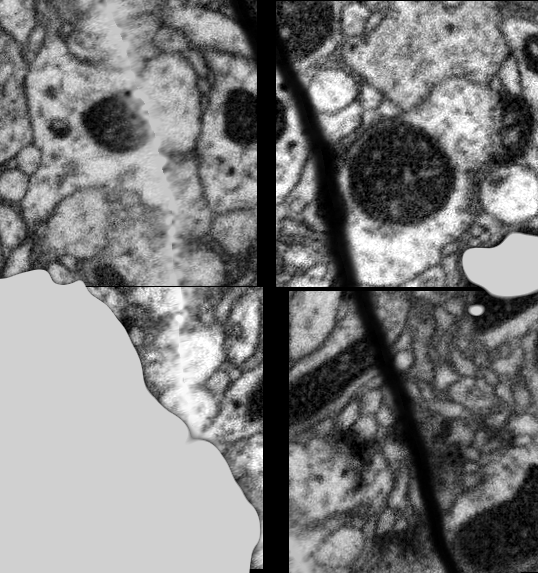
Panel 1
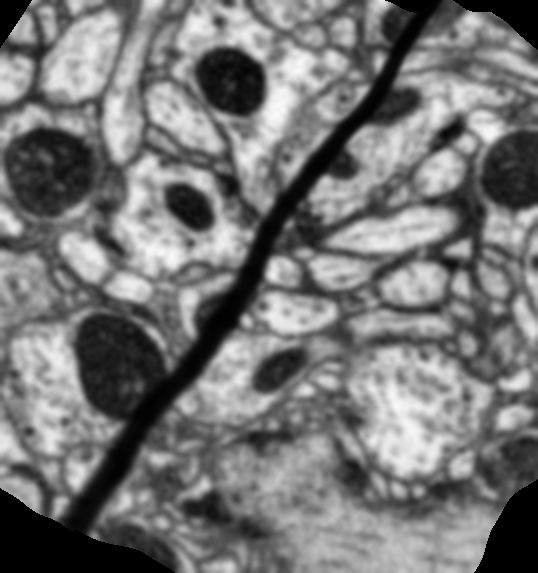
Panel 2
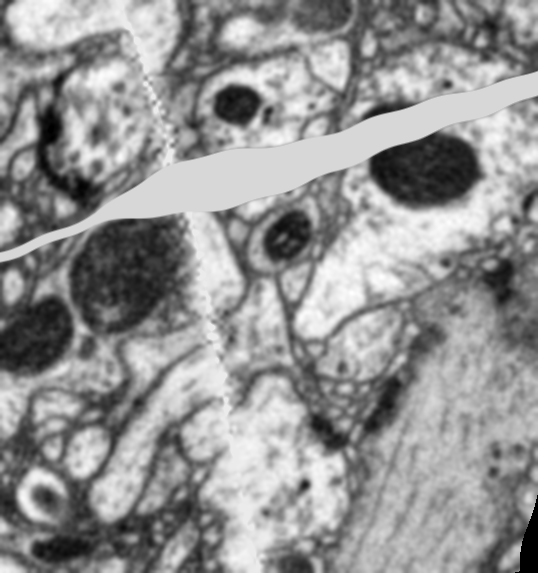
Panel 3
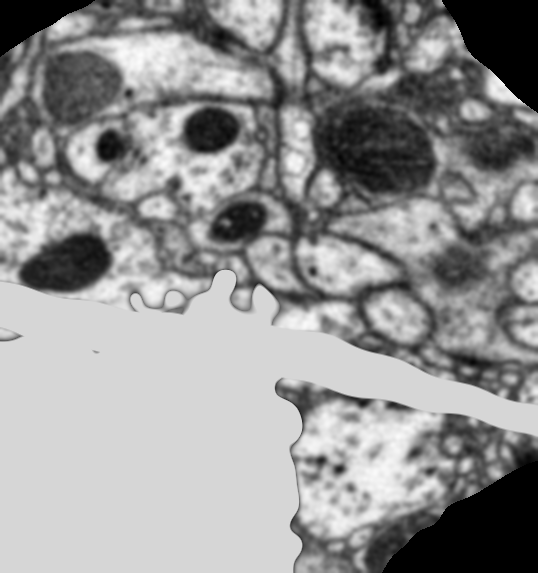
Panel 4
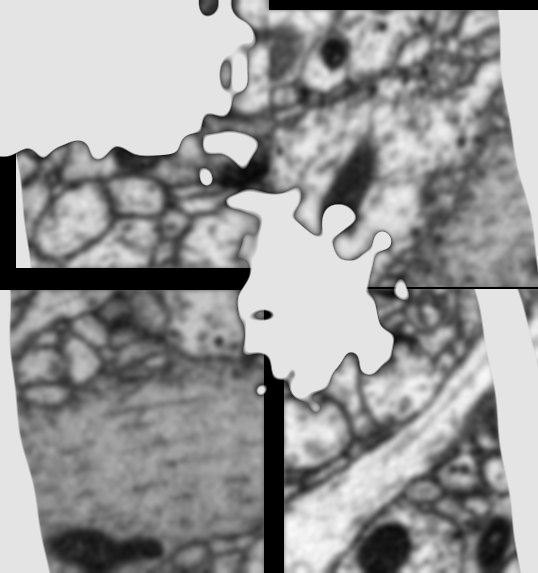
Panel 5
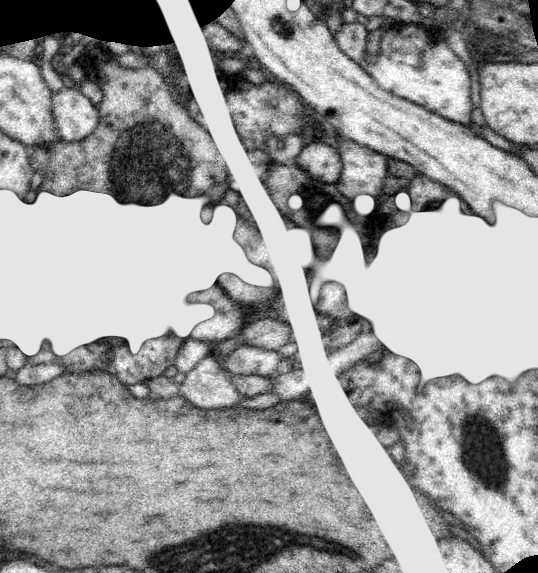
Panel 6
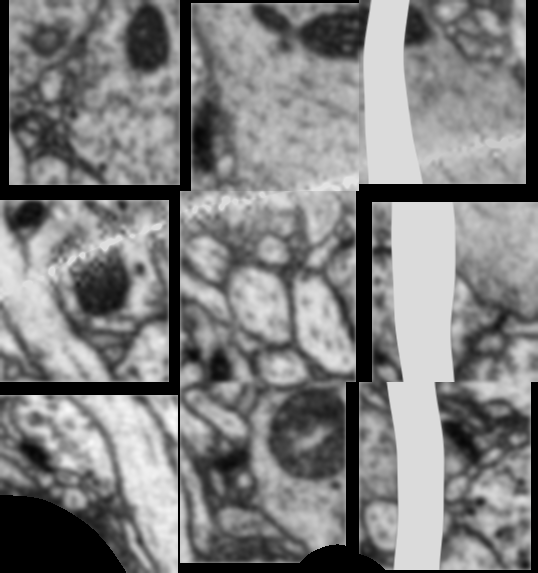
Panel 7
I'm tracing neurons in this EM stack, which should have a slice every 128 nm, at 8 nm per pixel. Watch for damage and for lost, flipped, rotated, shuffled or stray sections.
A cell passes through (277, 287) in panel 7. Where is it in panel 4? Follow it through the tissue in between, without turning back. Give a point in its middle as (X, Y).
(328, 264)

